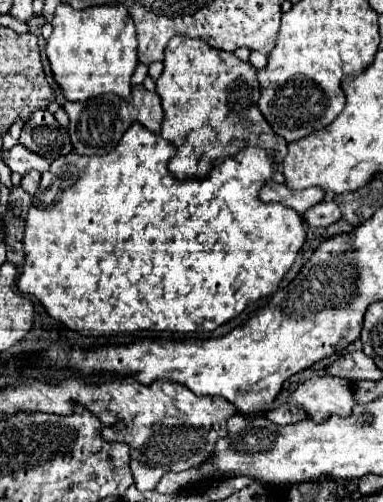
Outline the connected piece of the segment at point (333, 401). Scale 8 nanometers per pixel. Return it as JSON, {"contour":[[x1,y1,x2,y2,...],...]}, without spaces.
{"contour":[[312,377,296,387,290,399,296,407,304,409,314,421,326,421,332,415,344,417,352,413,354,387,340,377]]}

